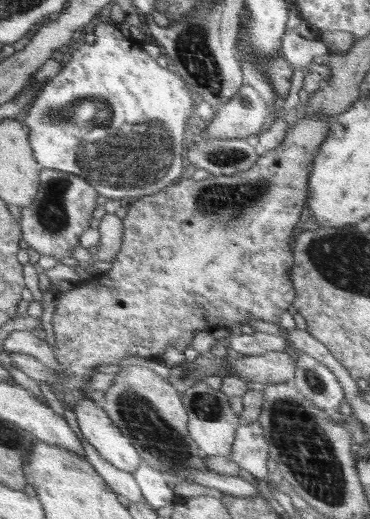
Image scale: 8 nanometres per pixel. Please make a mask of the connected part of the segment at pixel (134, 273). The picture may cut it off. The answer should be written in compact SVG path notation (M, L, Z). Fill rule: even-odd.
M310 115L304 116L302 119L297 120L289 127L288 135L284 141L271 152L264 152L261 160L257 162L250 170L246 172L239 172L232 176L209 176L202 181L194 179L182 179L178 185L170 185L169 188L161 189L160 193L155 193L152 196L144 196L141 198L131 199L130 204L127 206L126 216L122 219L123 223L123 236L121 239L120 251L116 257L111 261L111 268L103 273L102 277L98 277L98 281L90 281L90 284L82 284L70 291L59 292L58 301L59 309L55 309L52 315L54 339L56 347L53 349L53 356L56 361L60 363L60 367L64 369L60 372L58 384L51 385L52 391L56 397L63 403L67 403L73 410L75 405L81 400L88 399L84 397L82 391L84 387L89 386L89 379L95 367L100 365L108 365L110 363L118 363L121 359L128 356L140 357L162 357L163 353L168 347L175 347L180 351L185 350L199 331L210 331L215 327L234 327L237 325L239 330L247 329L248 321L272 321L272 323L279 324L280 315L288 309L288 305L296 300L297 290L292 287L293 265L292 253L290 247L286 245L290 239L290 233L294 231L296 223L300 221L302 209L308 199L309 176L312 168L312 162L315 160L317 150L324 143L326 133L328 132L329 122L332 117L328 119L326 116ZM260 257L268 257L268 259L282 259L282 261L264 261L262 267L268 267L264 271L272 271L272 275L278 277L258 277L258 267L260 267Z

